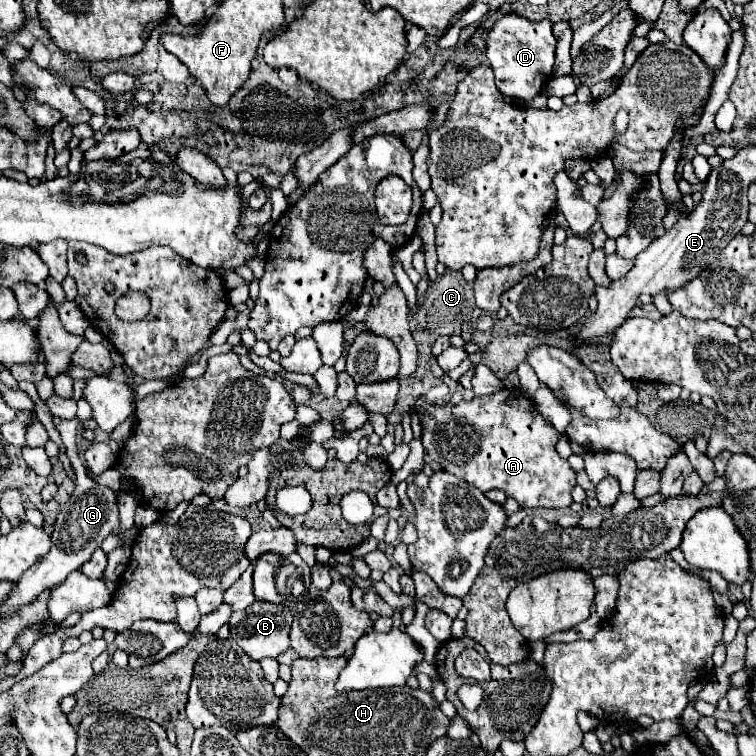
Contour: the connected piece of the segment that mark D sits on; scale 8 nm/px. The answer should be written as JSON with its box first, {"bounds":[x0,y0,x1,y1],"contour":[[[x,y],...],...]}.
{"bounds":[486,16,556,100],"contour":[[[502,16],[488,34],[486,56],[494,70],[496,88],[510,98],[530,100],[542,94],[546,82],[552,76],[556,38],[552,34],[552,22],[530,22],[522,16]]]}

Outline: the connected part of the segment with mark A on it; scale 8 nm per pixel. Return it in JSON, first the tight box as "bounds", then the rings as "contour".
{"bounds":[410,390,576,508],"contour":[[[500,390],[490,396],[458,404],[432,404],[426,410],[410,408],[422,426],[422,446],[442,470],[488,492],[498,488],[522,508],[568,508],[576,472],[556,452],[560,432],[542,418],[534,402],[520,390]]]}

